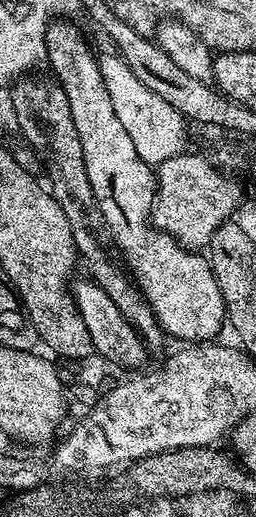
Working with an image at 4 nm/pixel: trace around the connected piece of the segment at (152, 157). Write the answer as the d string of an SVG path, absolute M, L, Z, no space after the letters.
M109 53L108 56L103 56L100 59L100 68L104 84L110 93L110 101L114 101L114 113L118 113L118 121L122 121L126 133L130 133L130 141L134 141L138 157L142 157L142 161L147 163L159 165L170 157L185 154L187 147L184 146L188 143L188 131L184 128L184 115L178 113L174 105L162 101L158 93L150 93L150 89L146 89L146 85L142 85L142 81L134 77L134 73L119 55Z

